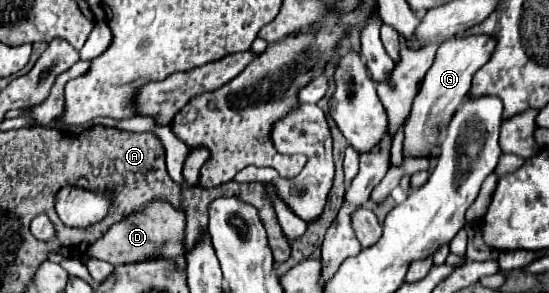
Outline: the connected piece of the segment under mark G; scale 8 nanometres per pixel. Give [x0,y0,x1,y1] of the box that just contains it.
[404,35,496,157]

